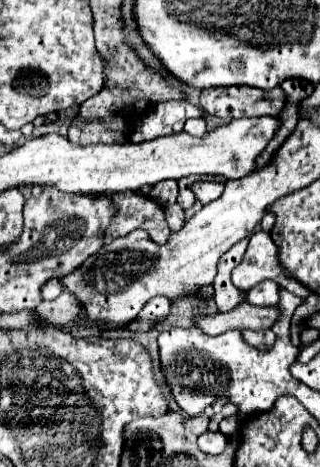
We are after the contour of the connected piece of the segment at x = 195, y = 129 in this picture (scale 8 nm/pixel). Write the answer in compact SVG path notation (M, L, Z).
M188 119L184 125L184 131L190 135L204 135L206 133L206 123L204 119Z

